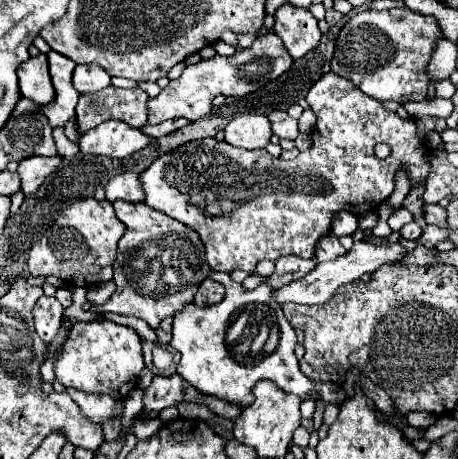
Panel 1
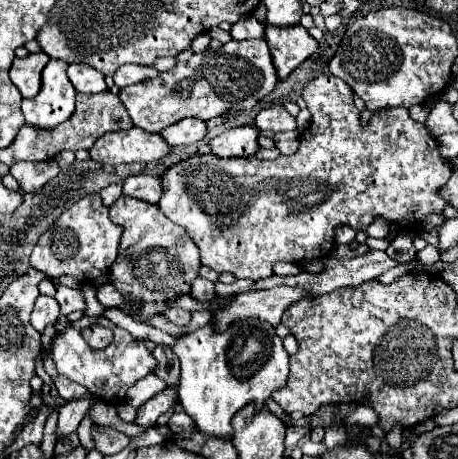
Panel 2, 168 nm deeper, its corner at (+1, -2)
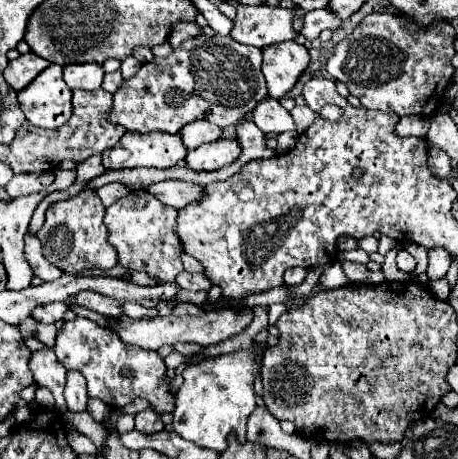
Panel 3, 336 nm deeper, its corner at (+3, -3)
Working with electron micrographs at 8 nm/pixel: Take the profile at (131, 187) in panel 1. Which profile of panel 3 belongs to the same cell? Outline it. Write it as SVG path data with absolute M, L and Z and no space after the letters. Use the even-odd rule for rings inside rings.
M161 181L151 185L147 191L151 191L151 195L155 195L161 203L175 209L183 209L185 205L199 201L205 195L203 185L195 185L189 181Z

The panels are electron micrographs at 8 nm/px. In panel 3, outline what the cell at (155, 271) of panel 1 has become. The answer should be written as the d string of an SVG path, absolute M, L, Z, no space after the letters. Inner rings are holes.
M145 189L129 191L125 197L107 207L105 219L107 241L115 247L119 255L119 263L131 271L145 271L161 279L161 283L173 281L181 271L183 263L179 259L181 241L175 231L177 227L177 209L163 205L155 195Z

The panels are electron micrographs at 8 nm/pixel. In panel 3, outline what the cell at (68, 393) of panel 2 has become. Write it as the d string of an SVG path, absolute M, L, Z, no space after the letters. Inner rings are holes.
M39 349L31 353L29 369L33 371L35 383L39 387L51 389L55 395L55 411L63 411L63 387L65 387L65 375L67 369L57 361L53 349Z

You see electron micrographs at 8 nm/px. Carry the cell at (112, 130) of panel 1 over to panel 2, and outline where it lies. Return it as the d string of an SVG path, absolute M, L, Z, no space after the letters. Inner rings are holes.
M137 126L129 130L115 130L97 138L89 154L103 164L127 164L127 162L151 162L169 152L169 144L159 136L145 132Z

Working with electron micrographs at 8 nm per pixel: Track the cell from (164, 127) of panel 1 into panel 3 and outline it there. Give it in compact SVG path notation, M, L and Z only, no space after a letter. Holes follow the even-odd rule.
M199 121L199 123L189 123L187 127L183 127L183 129L179 131L179 135L181 135L185 147L187 147L189 151L193 151L193 149L197 149L197 147L203 145L203 143L211 143L211 141L221 139L223 129L221 129L221 127L215 127L213 123L203 123L203 121Z

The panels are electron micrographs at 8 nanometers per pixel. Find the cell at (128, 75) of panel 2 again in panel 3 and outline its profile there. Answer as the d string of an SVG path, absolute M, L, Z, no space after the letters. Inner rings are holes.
M129 55L127 59L123 59L121 61L121 73L123 73L123 77L125 79L129 79L131 75L135 75L135 71L141 67L141 63L133 57L133 55Z

